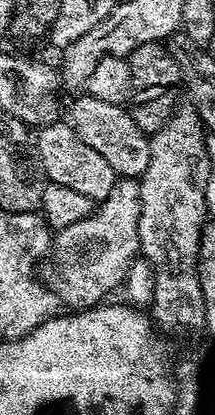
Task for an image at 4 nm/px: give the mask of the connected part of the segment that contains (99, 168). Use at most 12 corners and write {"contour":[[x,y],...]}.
{"contour":[[66,121],[34,139],[38,169],[81,196],[102,200],[113,168]]}

